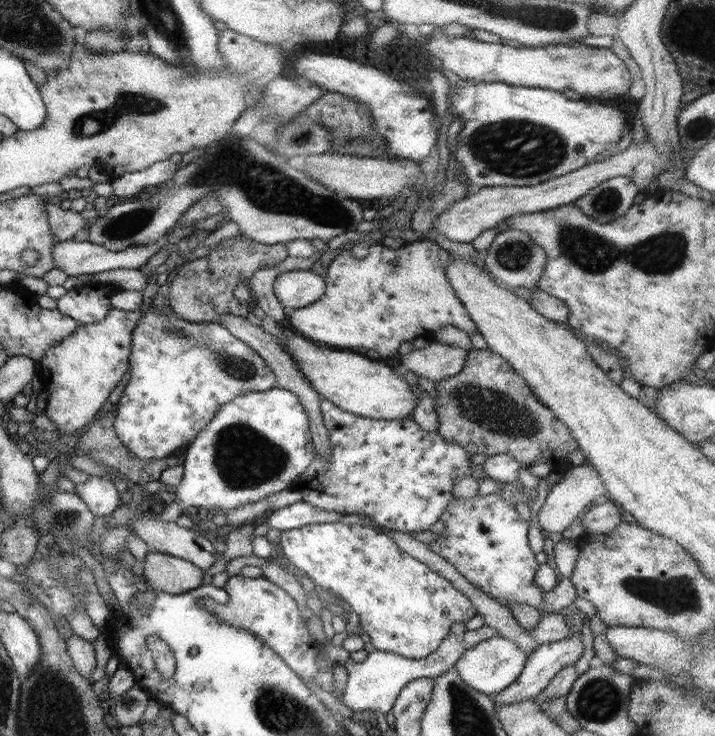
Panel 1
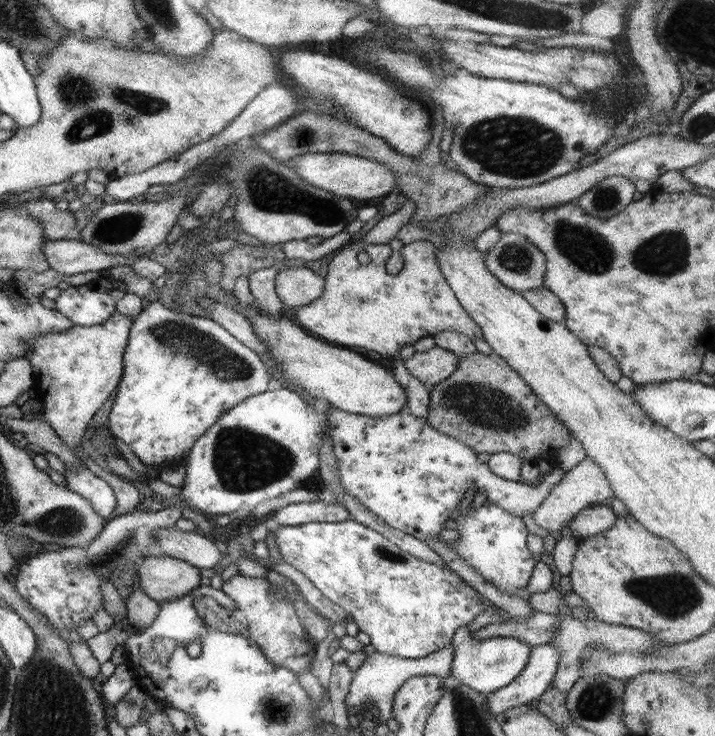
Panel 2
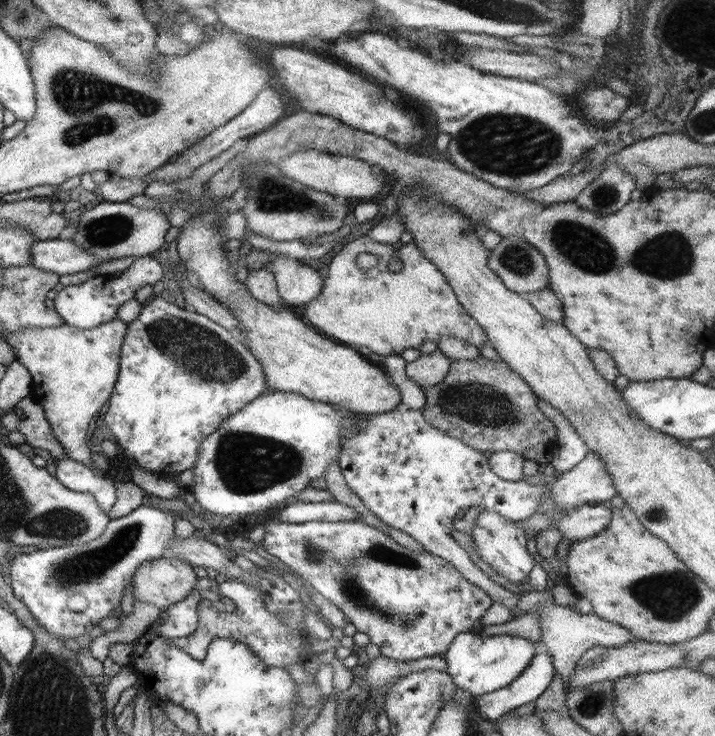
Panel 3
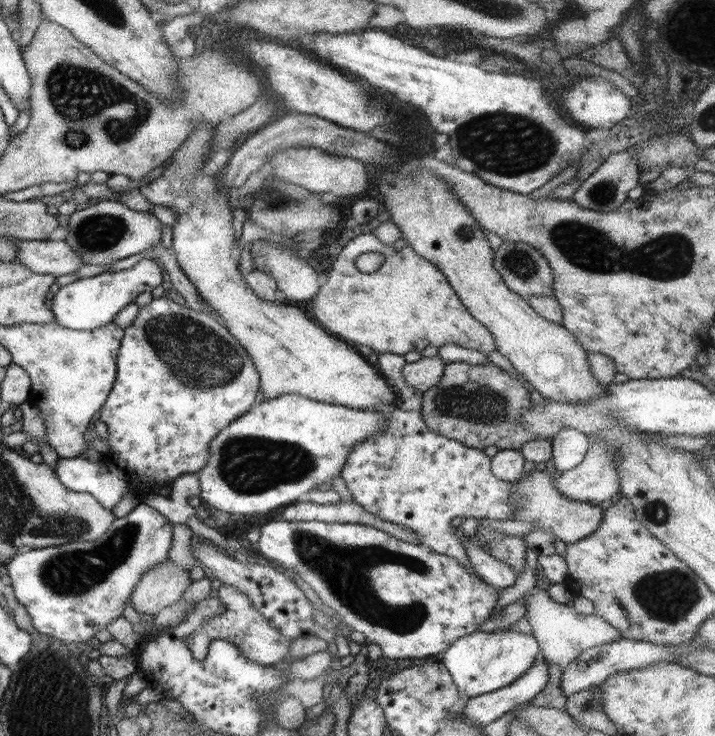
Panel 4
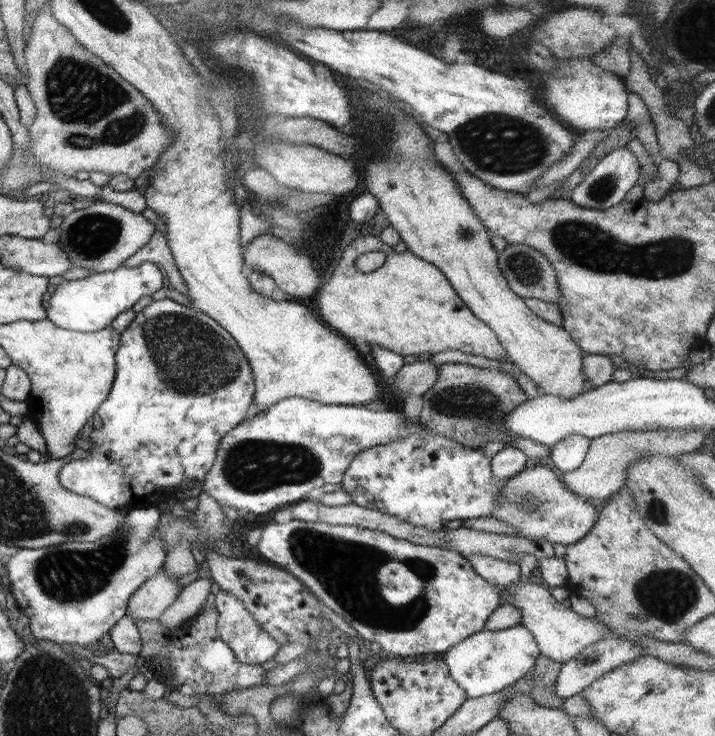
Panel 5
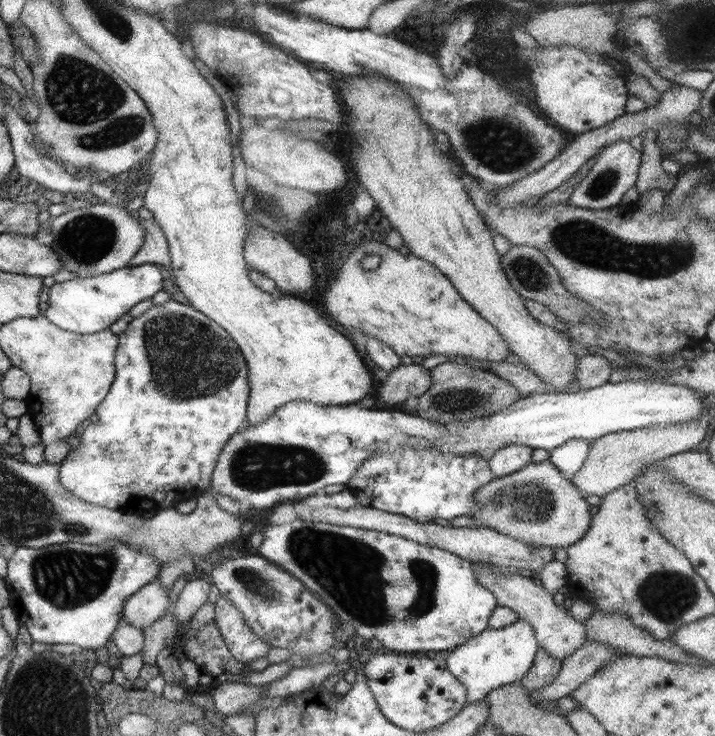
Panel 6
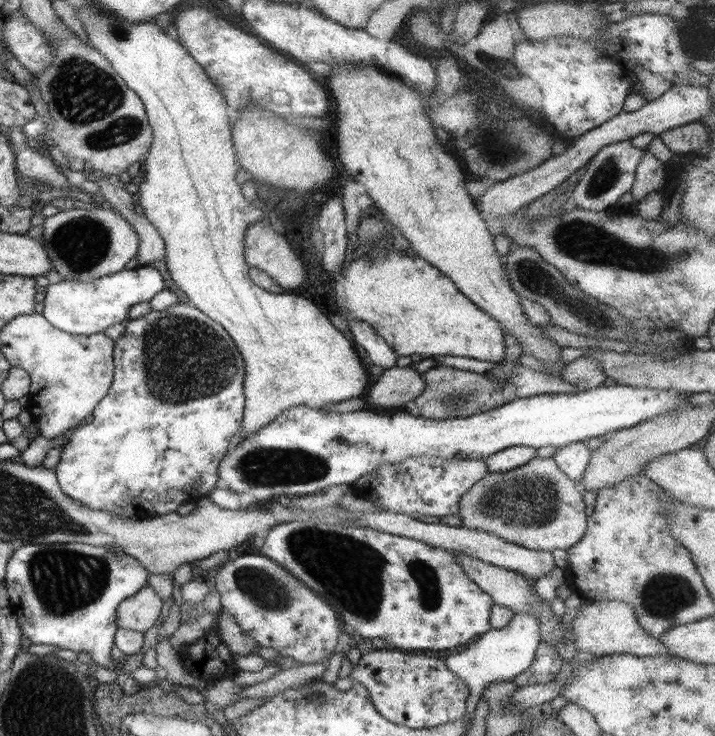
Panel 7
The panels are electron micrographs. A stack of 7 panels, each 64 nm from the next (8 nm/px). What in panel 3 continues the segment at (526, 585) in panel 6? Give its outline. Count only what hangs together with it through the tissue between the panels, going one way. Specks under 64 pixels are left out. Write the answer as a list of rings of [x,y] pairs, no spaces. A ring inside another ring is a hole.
[[[555,604],[542,605],[538,610],[540,615],[539,627],[541,627],[541,638],[539,638],[539,647],[551,657],[551,665],[554,672],[557,672],[563,680],[563,684],[567,685],[569,676],[573,674],[575,662],[585,650],[595,646],[605,648],[619,648],[627,642],[633,642],[634,638],[627,629],[602,620],[596,615],[581,615],[567,607],[557,606]]]

